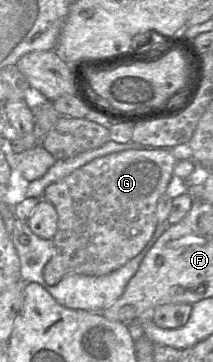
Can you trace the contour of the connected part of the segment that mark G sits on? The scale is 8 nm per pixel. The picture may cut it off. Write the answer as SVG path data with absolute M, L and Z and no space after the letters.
M165 148L129 149L96 158L49 185L44 191L43 199L54 206L58 223L53 237L55 254L43 270L45 282L53 286L69 274L106 275L137 256L156 230L158 222L155 211L158 200L175 189L173 170L177 161Z

